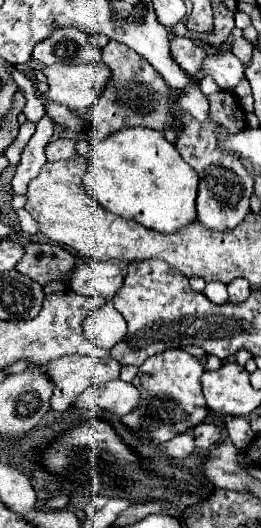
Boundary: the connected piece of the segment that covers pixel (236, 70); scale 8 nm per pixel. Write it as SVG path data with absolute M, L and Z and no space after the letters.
M223 50L221 54L207 54L201 72L191 74L191 80L199 84L207 76L213 78L219 88L231 90L245 78L245 68L239 58L235 58L229 50Z

